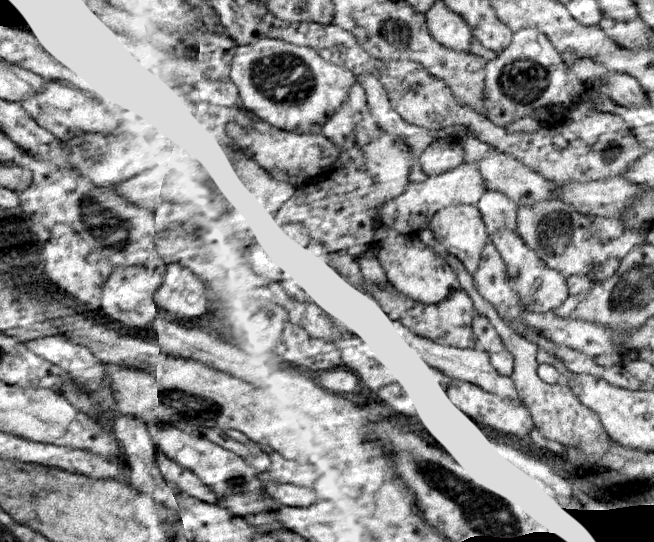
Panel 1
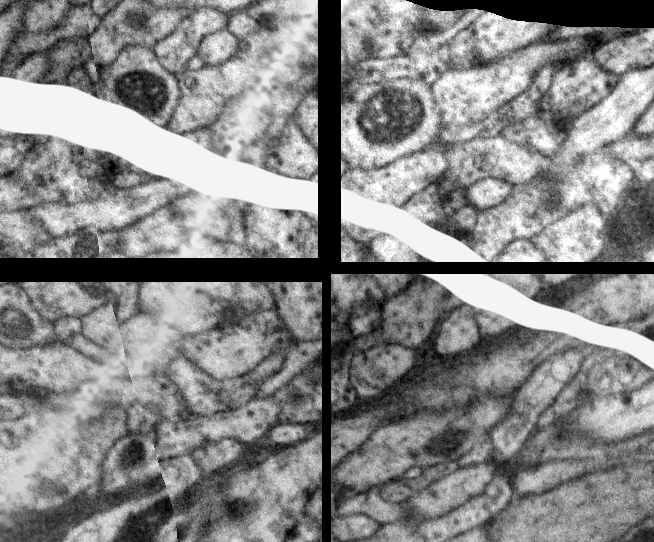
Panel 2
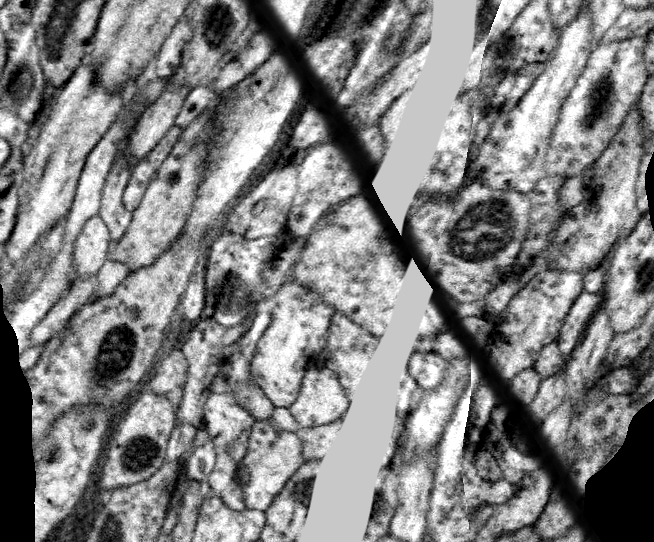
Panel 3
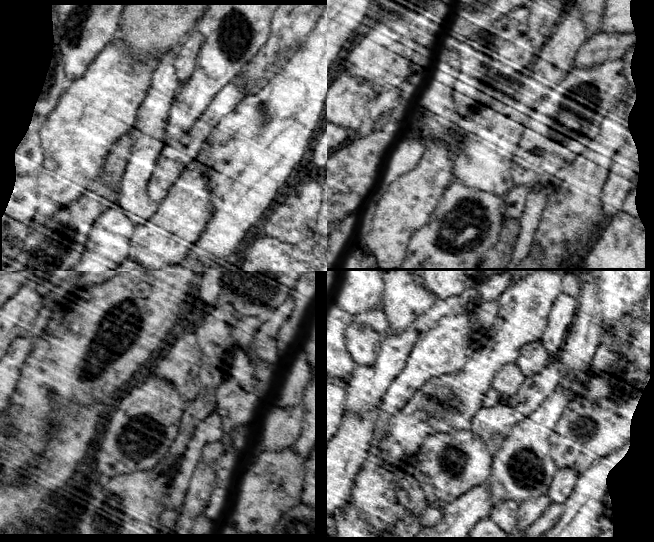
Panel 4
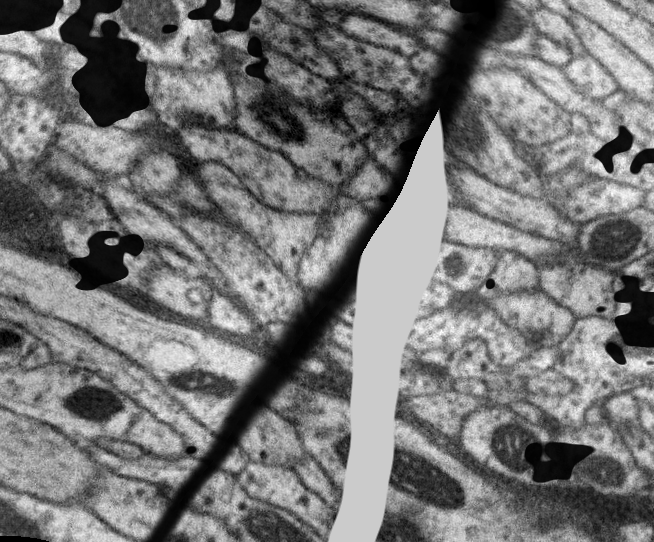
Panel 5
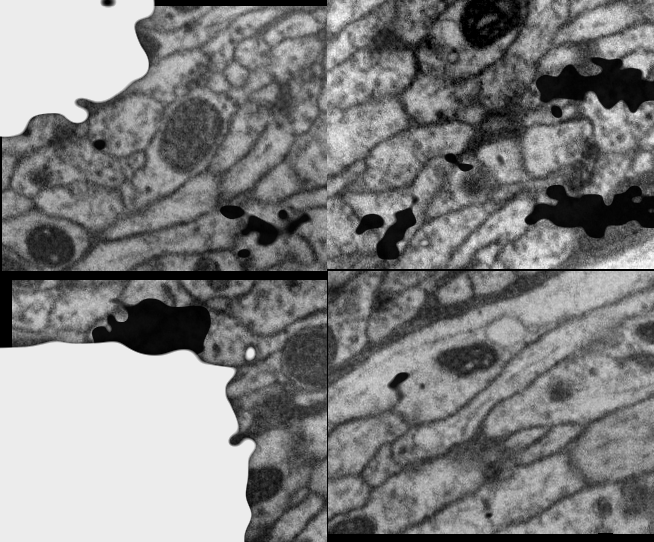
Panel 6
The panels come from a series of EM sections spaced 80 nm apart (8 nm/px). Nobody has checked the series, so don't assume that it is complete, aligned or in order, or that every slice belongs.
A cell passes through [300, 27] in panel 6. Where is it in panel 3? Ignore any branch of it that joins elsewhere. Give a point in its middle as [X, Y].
[579, 313]

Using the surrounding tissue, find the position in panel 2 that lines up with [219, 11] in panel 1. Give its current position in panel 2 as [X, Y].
[454, 52]

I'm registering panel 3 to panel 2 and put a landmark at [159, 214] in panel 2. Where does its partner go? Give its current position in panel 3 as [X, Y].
[439, 437]

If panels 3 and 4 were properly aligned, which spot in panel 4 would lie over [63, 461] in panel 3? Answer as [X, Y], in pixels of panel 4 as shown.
[61, 434]

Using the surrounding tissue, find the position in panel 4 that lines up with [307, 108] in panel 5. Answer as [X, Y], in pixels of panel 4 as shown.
[469, 257]

